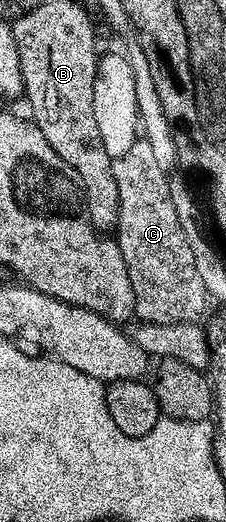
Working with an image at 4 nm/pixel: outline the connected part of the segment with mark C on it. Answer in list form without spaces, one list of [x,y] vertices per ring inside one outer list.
[[[142,137],[137,138],[126,153],[112,160],[112,176],[118,187],[120,206],[114,238],[126,261],[130,285],[134,285],[135,318],[140,323],[194,323],[201,318],[204,306],[210,303],[206,285],[202,285],[202,276],[198,274],[198,265],[194,265],[190,241],[186,241],[178,213],[174,213],[172,183],[168,175]]]

